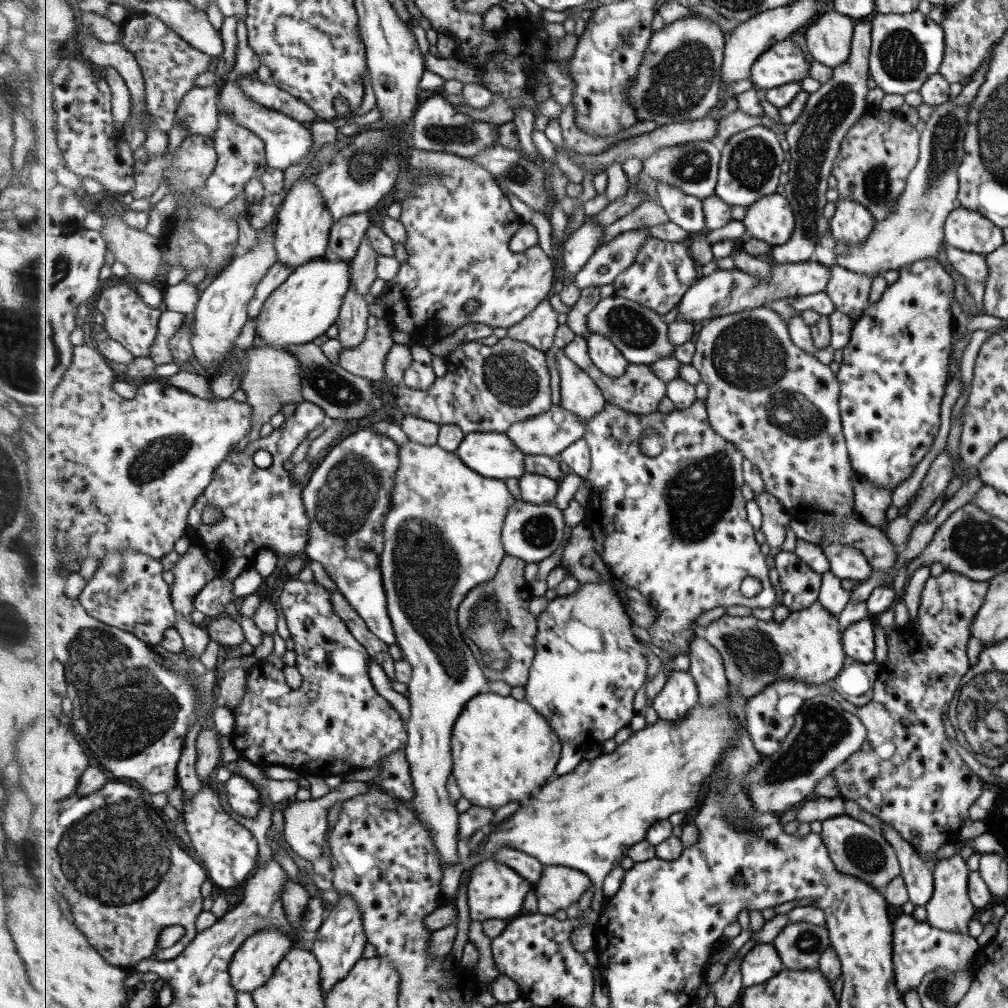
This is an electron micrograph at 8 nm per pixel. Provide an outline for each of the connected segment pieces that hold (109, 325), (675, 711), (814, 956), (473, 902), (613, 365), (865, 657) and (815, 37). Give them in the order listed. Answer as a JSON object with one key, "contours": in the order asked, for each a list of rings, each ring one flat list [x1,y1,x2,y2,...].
{"contours":[[[120,284,105,289,98,297,96,308,105,316,103,327,110,338,121,342,137,358,150,356,158,340,162,311,149,306,134,285]],[[676,670,668,677,664,689,654,698,653,707,659,718,672,721,691,716,691,712,695,710,699,702,700,690,695,677,688,670]],[[799,922,783,928,772,944,787,969,811,970,818,966,822,953,830,947,830,940,824,927]],[[496,859,482,860,472,867,467,884,467,904,471,920,481,923,492,919,513,920,525,913,526,898,532,890,531,884,523,876]],[[593,333,588,338,590,357,594,363,608,375,620,377,630,365,616,344,604,334]],[[862,618,850,624,841,633,842,648,855,662,870,663,874,660,873,618]],[[831,8,801,31,813,61,834,69,846,62,855,22]]]}

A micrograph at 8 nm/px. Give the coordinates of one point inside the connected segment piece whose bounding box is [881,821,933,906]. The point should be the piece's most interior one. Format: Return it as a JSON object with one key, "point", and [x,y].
{"point":[917,876]}

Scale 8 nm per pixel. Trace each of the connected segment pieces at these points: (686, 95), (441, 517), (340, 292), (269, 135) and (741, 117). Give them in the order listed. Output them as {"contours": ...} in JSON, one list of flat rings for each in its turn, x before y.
{"contours":[[[699,15,681,18,660,31,654,32,635,85,627,89,631,106,635,106,638,110,640,122,653,121,660,126,709,117,710,112,719,105,726,42,725,30,717,22]],[[408,440,406,444,399,446,399,458,401,458,401,465,399,465,399,484,395,485,395,508,391,508,391,516,387,518,387,540,385,540,385,552,382,554,382,568,384,584,386,586,386,593,388,598,388,608,390,610,391,620,394,621,394,627,398,636,398,646,401,648,403,658,407,659,413,665,413,676,408,685,408,697,411,704,411,718,408,722,407,732,408,741,406,744,407,758,410,764,410,773,412,774,413,786,414,786,414,798,411,800,412,807,416,810,418,817,430,828,432,839,435,846,438,848,438,855,440,856,440,864,460,864,459,850,457,850,457,844,460,839,460,815,458,811,457,802,451,800,451,794,447,790,447,780,449,776,454,774,454,752,453,752,453,738,454,727,458,718,461,717,461,713,465,711,467,704,475,696,485,692,488,678,485,675,484,670,478,664,478,660,474,655,474,652,470,649,470,646,466,643,464,632,459,624,459,607,462,606,462,602,467,598,467,594,474,590,476,586,489,582,495,579,495,575,499,571,499,567,503,563,503,559,506,558,507,551,503,542,503,527,506,524,507,515,511,512,511,507,515,507,515,496,511,494,509,486,503,482,503,480,486,478,481,476,465,465,465,462,461,460,457,452,449,452,446,449,441,448,438,445,423,445,417,442]],[[325,257,310,260,297,267,291,276,270,296,257,317,255,332,265,346,283,349,307,344,325,334,337,322,346,294,351,287,350,261,332,262]],[[222,80,221,92,219,92,219,108,228,112,230,118,237,124,258,134,265,141,269,166,285,170,285,168,297,164,299,160,303,160,307,156,309,148,314,145,313,133,309,125,282,112,265,108,261,104,255,104,251,98,247,98,247,94,243,92,241,87,237,80]],[[741,110,733,111,731,114,727,115,720,121,720,130,718,136,716,136,716,143,721,147,726,144,726,142,740,132,755,128,757,125,765,126,770,130,773,129,779,134,783,134,788,126,783,124,780,126,779,123,774,123,771,121,765,113,763,116,751,116,746,112]]]}

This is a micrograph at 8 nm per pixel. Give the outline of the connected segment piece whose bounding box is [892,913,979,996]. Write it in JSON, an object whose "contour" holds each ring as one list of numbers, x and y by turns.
{"contour":[[900,913,892,922,892,967,893,986,903,996,908,990,917,990,925,974,945,967,949,972,969,970,974,952,978,951,976,940,968,934,955,934,953,931,941,931,929,924,917,922,910,914]]}

